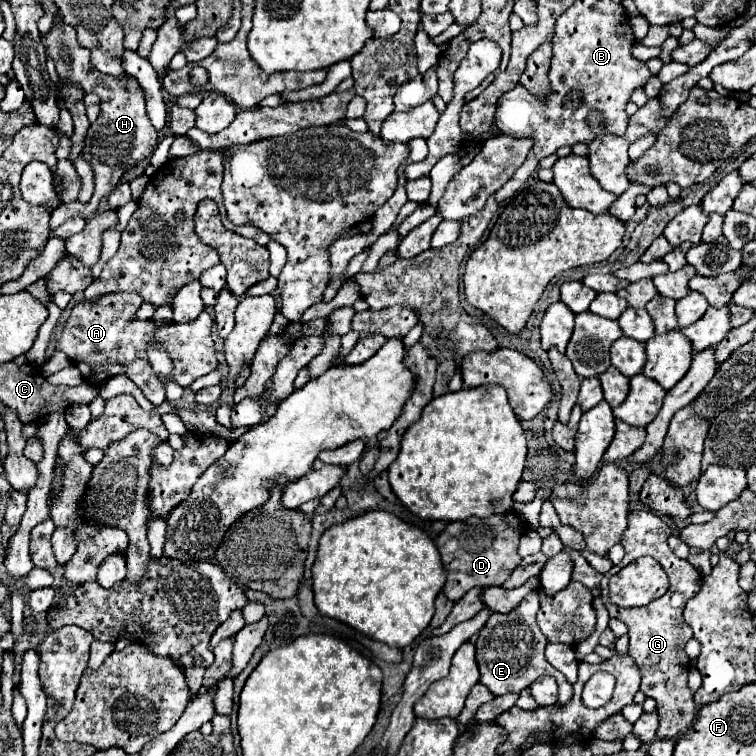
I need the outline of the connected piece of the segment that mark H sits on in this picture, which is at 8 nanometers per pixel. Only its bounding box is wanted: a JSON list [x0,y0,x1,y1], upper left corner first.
[44,18,156,230]

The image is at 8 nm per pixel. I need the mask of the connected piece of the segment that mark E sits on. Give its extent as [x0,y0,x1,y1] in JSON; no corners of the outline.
[476,590,572,704]

